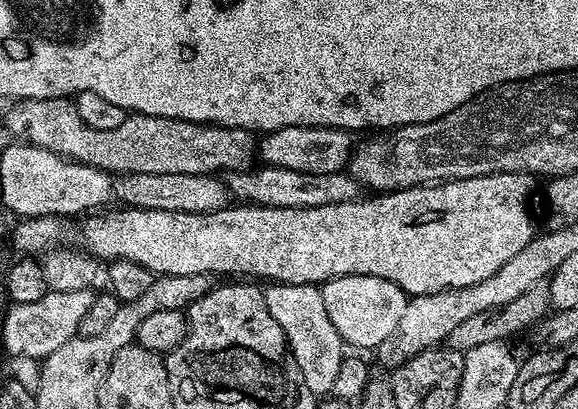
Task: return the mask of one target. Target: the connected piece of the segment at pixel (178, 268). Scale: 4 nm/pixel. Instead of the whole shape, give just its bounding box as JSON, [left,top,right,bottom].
[82,172,537,297]

